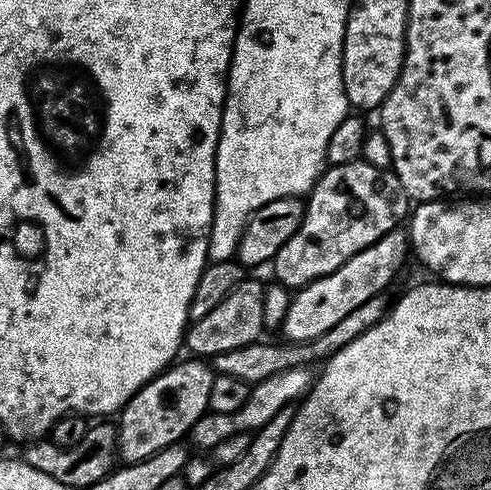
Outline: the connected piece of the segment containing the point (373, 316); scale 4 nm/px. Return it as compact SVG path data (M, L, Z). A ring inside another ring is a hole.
M375 295L369 301L365 301L365 305L353 309L353 313L349 313L349 317L337 321L337 325L333 325L333 329L329 329L329 333L321 333L321 337L313 337L309 341L301 341L300 343L260 341L245 345L241 349L229 349L229 353L214 356L214 370L218 374L237 377L237 381L245 381L248 385L254 385L265 381L265 377L273 377L273 373L281 373L285 369L293 369L294 367L311 367L315 365L315 362L318 364L320 361L326 361L337 354L345 345L349 345L349 341L361 337L361 333L365 333L373 325L377 325L377 321L386 317L389 303L385 300L383 295Z

